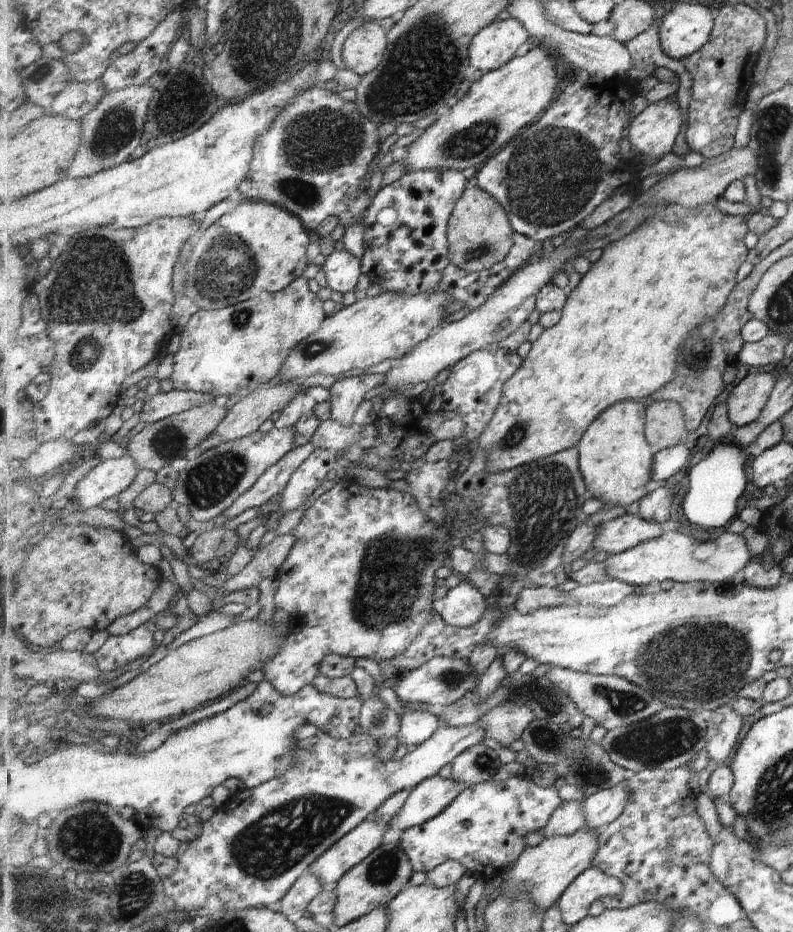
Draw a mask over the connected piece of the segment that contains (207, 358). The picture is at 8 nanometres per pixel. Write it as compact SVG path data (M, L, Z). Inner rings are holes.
M302 277L279 293L264 293L259 298L220 310L201 308L181 333L182 341L174 355L174 367L170 376L174 389L211 394L220 399L237 395L244 397L246 393L280 384L279 370L283 368L291 350L307 336L321 330L323 322L328 318L323 310L323 302L317 294L309 290L307 280Z

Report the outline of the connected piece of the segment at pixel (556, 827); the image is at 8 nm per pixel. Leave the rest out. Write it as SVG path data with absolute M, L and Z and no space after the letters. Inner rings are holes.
M565 801L543 830L544 838L549 840L555 836L571 836L586 828L587 820L585 820L585 810L582 804L583 801Z

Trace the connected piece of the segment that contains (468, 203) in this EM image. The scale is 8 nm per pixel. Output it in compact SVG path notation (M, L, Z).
M469 188L457 202L448 225L450 263L471 272L489 270L509 256L513 233L511 215L504 207L488 191Z

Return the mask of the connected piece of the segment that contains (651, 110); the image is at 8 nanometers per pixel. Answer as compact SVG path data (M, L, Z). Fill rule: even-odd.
M663 100L648 105L633 120L629 142L639 155L658 161L672 153L675 140L683 130L683 114L675 100Z

